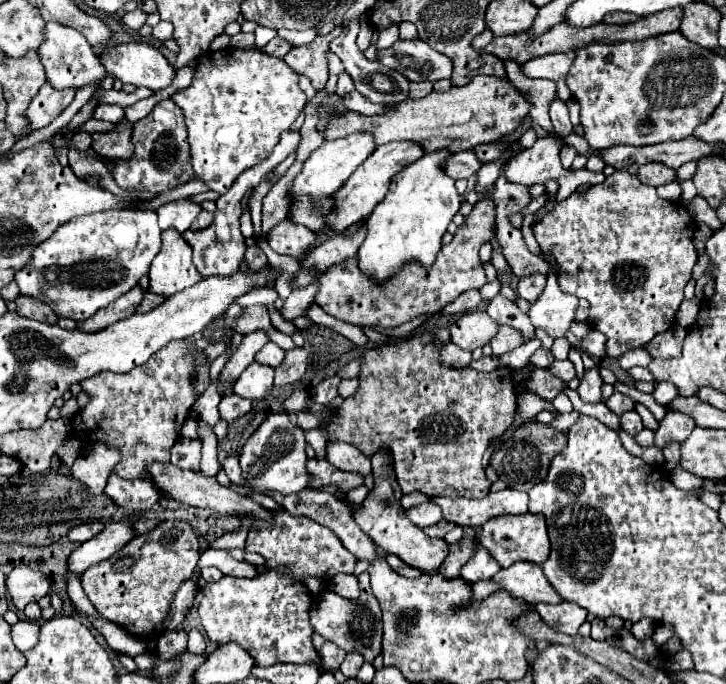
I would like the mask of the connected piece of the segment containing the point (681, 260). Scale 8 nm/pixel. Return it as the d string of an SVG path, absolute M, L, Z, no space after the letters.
M615 171L603 183L591 185L585 193L573 193L571 197L567 197L563 203L559 203L551 213L547 213L533 227L535 239L541 245L541 249L545 253L551 253L555 263L559 265L559 287L561 287L561 291L589 301L589 305L591 305L589 307L589 327L601 331L607 337L607 355L609 357L621 357L629 349L643 347L657 333L663 333L663 331L667 331L669 327L675 325L675 313L677 313L677 309L679 309L679 305L683 301L683 287L689 283L691 271L693 271L693 267L697 263L697 251L695 251L695 245L693 245L693 231L695 231L695 223L693 223L689 211L685 211L679 203L671 203L671 201L661 199L657 195L655 187L639 183L639 179L635 175L631 175L631 173L627 173L627 171Z

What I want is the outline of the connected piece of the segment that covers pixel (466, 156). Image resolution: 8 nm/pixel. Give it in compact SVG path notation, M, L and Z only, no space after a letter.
M459 151L451 155L443 167L451 179L469 179L481 169L481 163L473 151Z

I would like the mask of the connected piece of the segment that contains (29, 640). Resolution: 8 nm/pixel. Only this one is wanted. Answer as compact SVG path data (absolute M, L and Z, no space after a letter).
M19 621L11 627L11 635L13 635L13 643L19 651L29 651L31 647L35 647L37 637L39 637L39 621Z

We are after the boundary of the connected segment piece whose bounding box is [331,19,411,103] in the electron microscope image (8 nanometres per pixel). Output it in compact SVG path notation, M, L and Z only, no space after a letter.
M359 19L351 21L347 27L343 27L343 33L331 41L331 51L339 55L339 59L343 61L345 65L345 71L351 75L353 83L355 83L355 89L371 99L371 103L399 103L399 101L405 101L409 99L409 85L411 81L407 77L403 77L399 71L391 71L389 67L383 67L381 63L375 63L375 61L369 61L361 49L357 47L355 39L357 39L357 33L359 33Z

